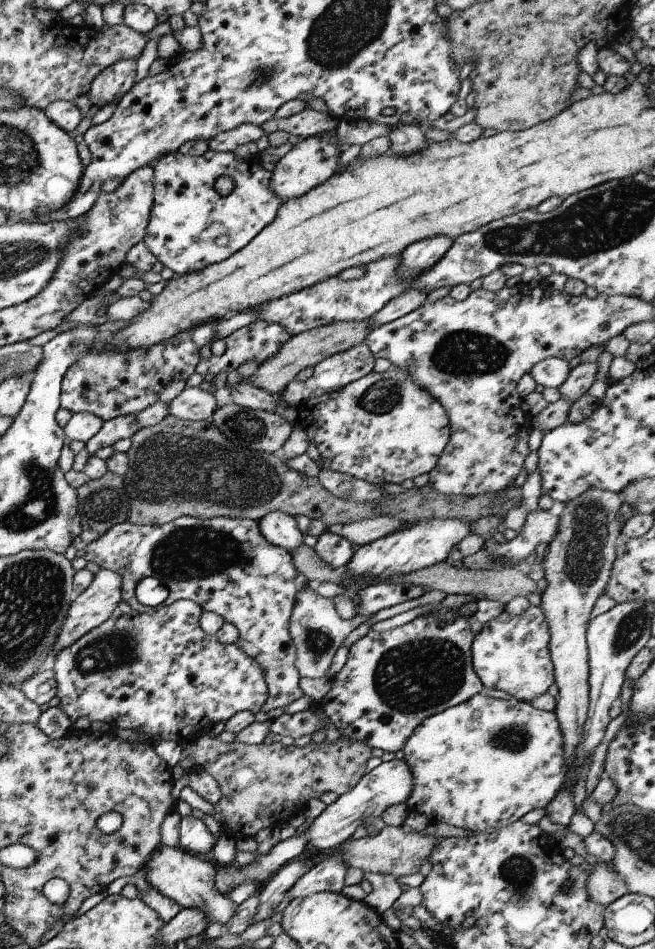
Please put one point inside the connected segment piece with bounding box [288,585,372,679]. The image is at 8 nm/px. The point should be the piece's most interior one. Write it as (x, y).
(316, 631)

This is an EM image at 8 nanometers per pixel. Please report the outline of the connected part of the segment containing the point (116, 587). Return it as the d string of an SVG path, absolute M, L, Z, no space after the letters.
M101 569L94 574L90 585L86 586L85 590L76 595L70 602L64 622L57 633L54 650L59 652L71 646L73 642L81 638L84 634L87 634L89 630L99 626L99 624L107 620L113 613L116 613L116 606L120 601L120 576L113 571Z

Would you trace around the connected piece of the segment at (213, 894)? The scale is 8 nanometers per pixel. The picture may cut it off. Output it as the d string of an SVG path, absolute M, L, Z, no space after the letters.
M159 846L147 857L141 870L145 880L162 894L183 908L199 907L205 914L208 924L219 922L222 926L232 917L237 906L227 896L218 893L213 886L216 864L207 858L185 852L178 847Z

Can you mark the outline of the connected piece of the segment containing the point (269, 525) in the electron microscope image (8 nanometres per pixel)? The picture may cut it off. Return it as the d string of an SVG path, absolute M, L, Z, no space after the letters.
M281 511L264 514L258 521L259 532L269 544L291 552L302 542L302 534L297 528L295 519Z

